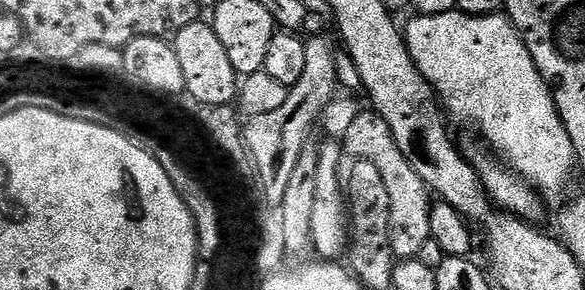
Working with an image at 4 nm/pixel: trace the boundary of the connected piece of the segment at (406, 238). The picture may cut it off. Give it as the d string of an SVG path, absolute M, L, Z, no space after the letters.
M359 112L341 145L348 155L352 154L352 159L373 162L385 178L390 204L390 246L395 256L401 260L418 257L421 248L431 237L431 196L404 153L397 148L389 124L385 124L377 113Z

